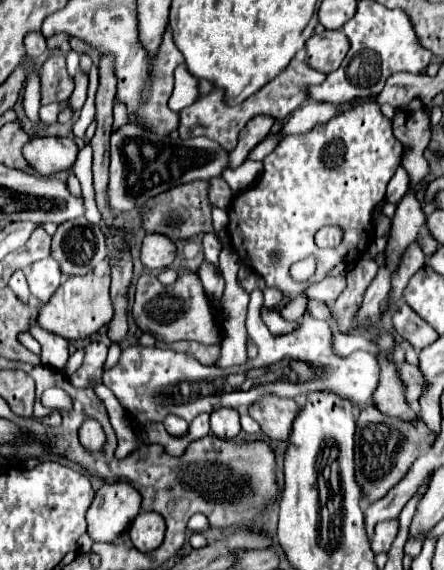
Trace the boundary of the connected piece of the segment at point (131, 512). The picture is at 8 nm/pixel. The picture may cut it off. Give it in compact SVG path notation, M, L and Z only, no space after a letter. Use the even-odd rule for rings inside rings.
M105 483L87 511L87 533L93 541L115 541L141 511L141 493L129 483Z

